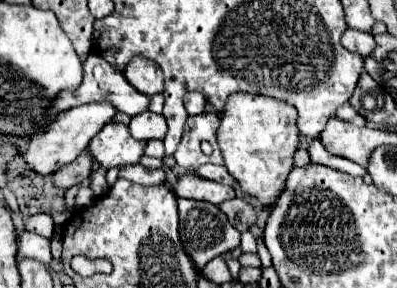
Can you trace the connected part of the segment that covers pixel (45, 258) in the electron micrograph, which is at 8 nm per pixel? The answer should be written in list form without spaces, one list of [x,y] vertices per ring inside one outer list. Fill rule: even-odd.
[[[25,231],[21,237],[19,237],[19,253],[23,257],[29,257],[29,259],[35,259],[35,261],[41,261],[45,265],[51,263],[51,249],[49,249],[49,239],[37,235],[37,233],[29,233]]]

